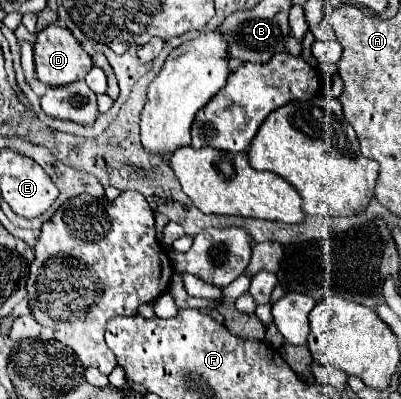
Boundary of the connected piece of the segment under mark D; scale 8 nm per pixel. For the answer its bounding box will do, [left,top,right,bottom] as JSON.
[33,24,93,86]

